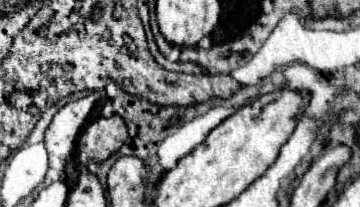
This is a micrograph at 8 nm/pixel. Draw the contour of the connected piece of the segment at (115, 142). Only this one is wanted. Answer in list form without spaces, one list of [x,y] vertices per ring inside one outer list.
[[[113,115],[109,119],[101,117],[81,133],[77,143],[77,157],[81,165],[87,165],[89,161],[101,163],[109,155],[119,151],[125,139],[127,127],[123,125],[123,119],[119,115]]]

